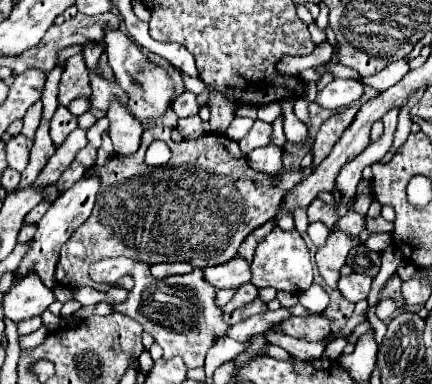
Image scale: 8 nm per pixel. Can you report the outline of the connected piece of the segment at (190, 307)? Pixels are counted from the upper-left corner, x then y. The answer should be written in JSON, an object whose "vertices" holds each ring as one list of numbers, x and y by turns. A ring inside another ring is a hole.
{"vertices":[[106,258,90,264,90,278,97,283,115,285,122,276,134,278,134,288,128,292,126,302,112,304,112,310,118,314,132,316,142,324,158,346,164,350,164,358,174,358,176,354,184,358,188,368,204,366,204,356,216,338,226,336,226,322,222,320,222,310,214,304,216,290,202,278,202,270,194,270,184,276,154,278,150,266,140,260,128,258]]}

